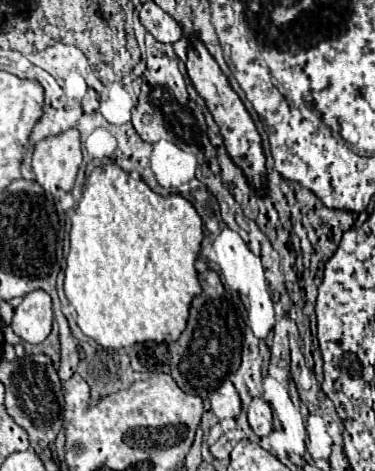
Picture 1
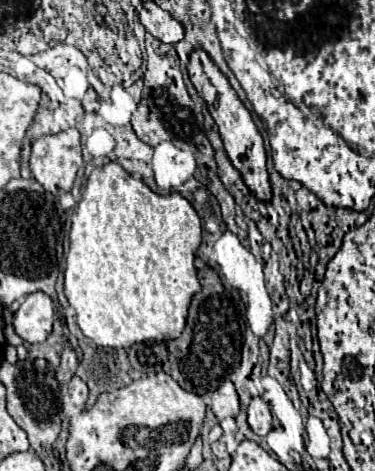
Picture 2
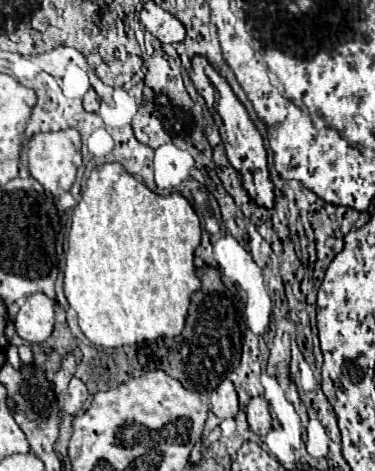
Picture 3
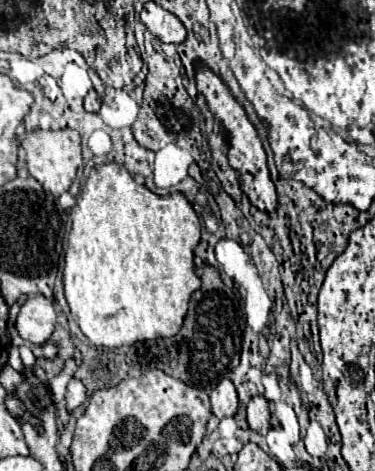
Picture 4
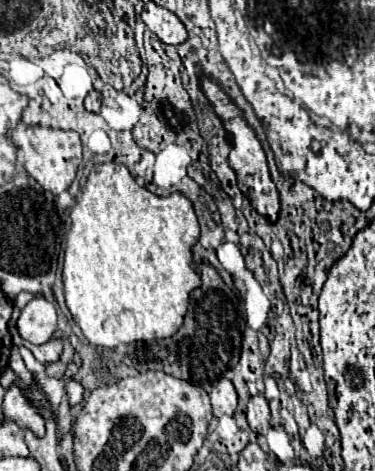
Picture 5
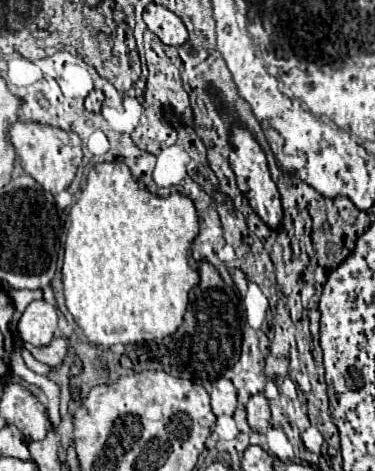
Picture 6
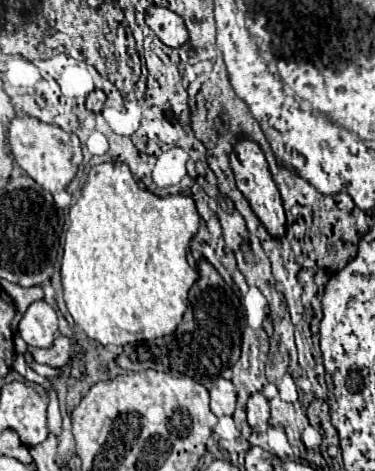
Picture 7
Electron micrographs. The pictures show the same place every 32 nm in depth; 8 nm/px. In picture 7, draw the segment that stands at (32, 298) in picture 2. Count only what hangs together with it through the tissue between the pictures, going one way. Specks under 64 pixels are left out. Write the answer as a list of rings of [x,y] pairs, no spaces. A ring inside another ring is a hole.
[[[44,300],[32,302],[18,324],[18,332],[24,338],[24,342],[38,348],[50,348],[56,330],[58,330],[58,316],[54,308],[48,306]]]

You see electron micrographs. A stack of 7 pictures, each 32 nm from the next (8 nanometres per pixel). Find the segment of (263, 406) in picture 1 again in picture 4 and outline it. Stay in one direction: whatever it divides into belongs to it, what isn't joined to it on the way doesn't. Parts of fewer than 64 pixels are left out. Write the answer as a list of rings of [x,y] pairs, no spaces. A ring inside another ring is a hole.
[[[264,396],[252,398],[246,406],[246,418],[250,428],[258,434],[266,434],[270,430],[269,402]]]

